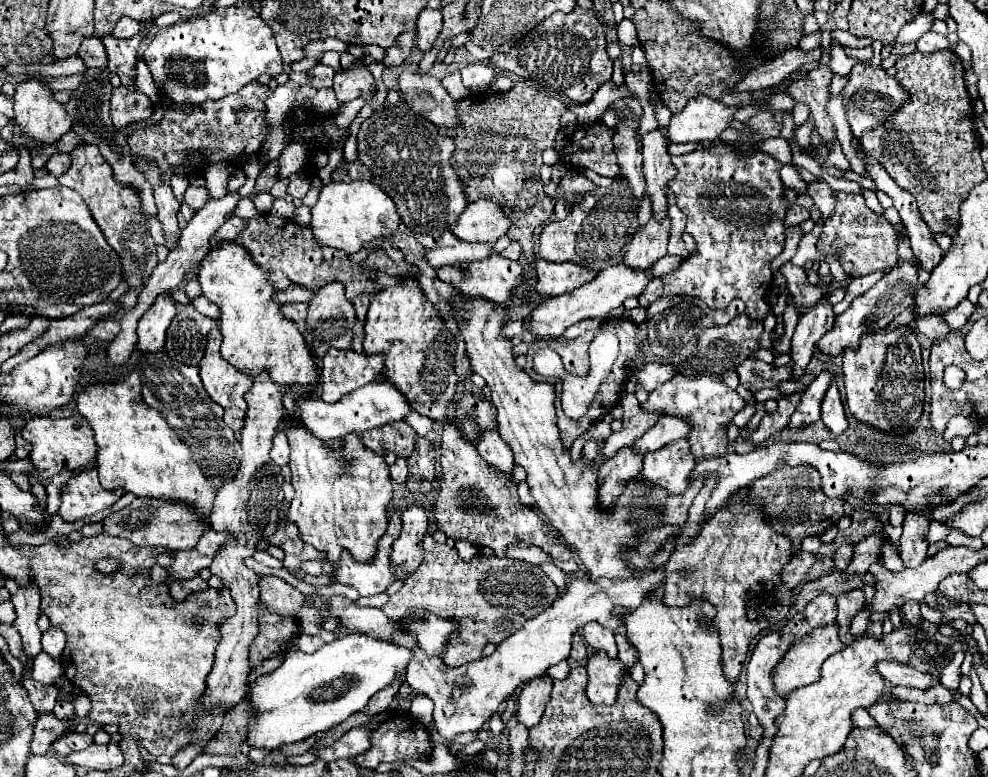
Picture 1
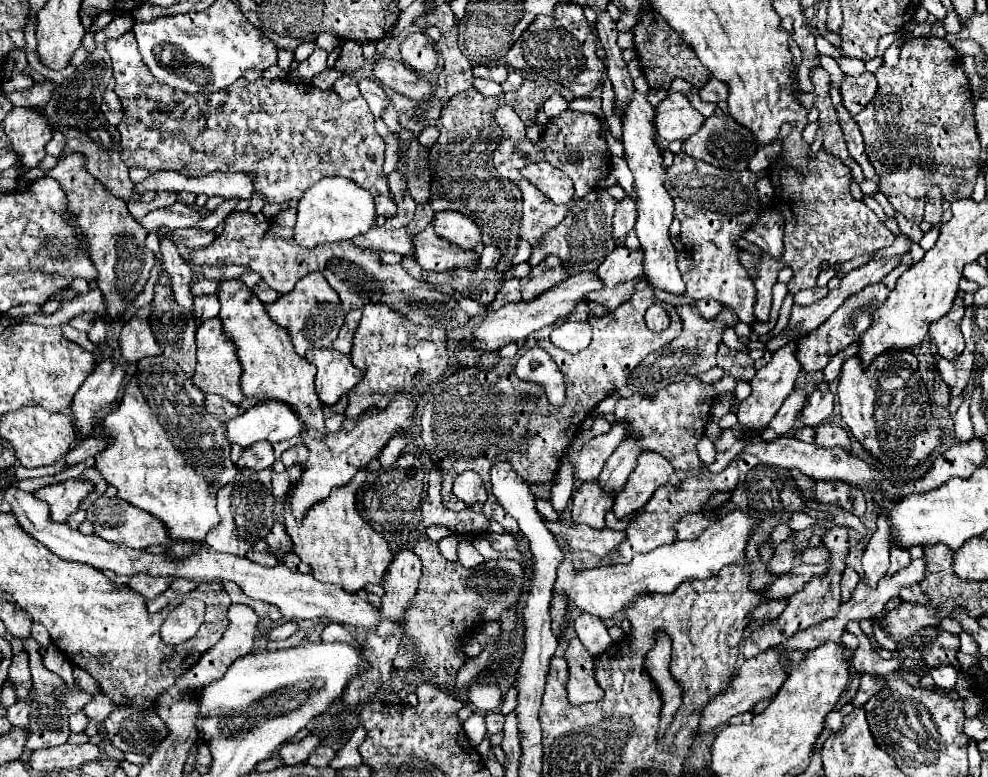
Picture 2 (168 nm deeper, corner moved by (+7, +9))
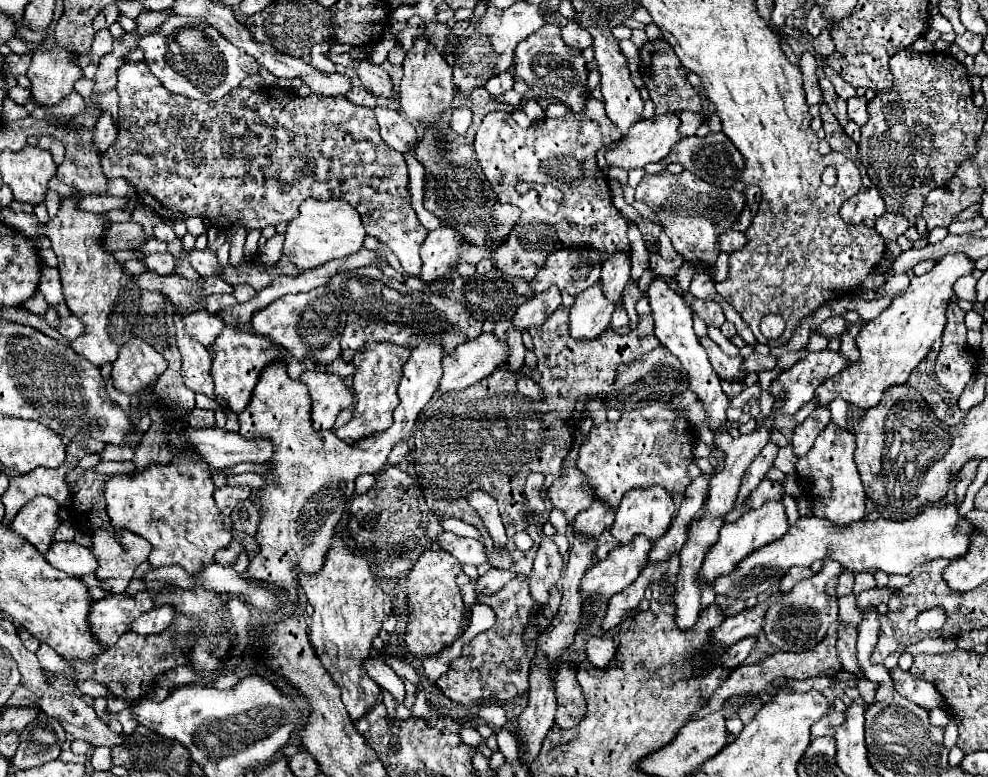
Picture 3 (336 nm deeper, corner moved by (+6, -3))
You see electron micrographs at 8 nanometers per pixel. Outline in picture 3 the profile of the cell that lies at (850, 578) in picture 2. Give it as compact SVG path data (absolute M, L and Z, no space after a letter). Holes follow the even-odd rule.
M847 569L839 575L839 583L837 583L837 595L843 597L847 593L851 593L853 589L853 581L855 581L855 575L853 573L847 573Z

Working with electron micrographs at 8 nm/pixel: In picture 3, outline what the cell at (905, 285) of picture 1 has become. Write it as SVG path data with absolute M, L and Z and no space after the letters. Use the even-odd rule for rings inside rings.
M823 349L817 353L809 353L791 369L779 373L773 379L769 393L783 403L779 409L783 415L795 415L807 401L813 399L817 385L837 375L845 367L847 359L839 351Z

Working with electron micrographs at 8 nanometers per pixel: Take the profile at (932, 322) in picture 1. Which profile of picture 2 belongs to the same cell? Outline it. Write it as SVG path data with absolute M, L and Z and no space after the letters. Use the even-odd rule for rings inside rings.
M956 297L950 313L930 325L930 339L936 343L938 353L944 359L956 359L964 351L964 339L960 333L960 321L964 317L964 299Z

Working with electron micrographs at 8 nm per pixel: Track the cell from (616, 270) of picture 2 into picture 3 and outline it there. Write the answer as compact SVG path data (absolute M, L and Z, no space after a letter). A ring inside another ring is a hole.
M595 283L591 289L585 289L575 297L575 303L569 307L569 333L575 339L597 339L611 323L611 315L617 307L611 305L599 289L599 283Z

